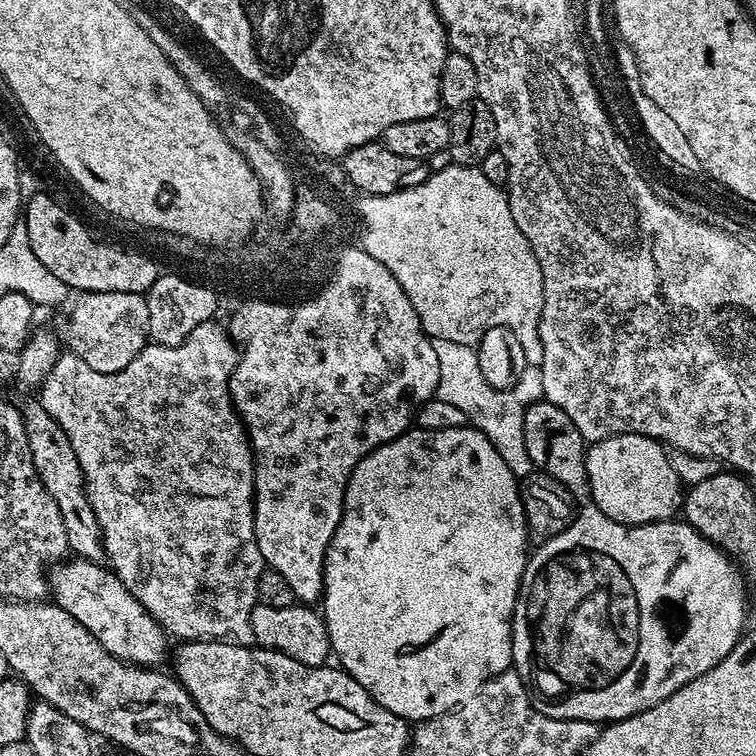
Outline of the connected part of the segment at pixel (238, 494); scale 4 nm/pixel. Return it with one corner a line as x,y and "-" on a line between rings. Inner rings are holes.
215,319
202,322
202,326
194,326
185,340
178,346
149,343
126,366
117,372
102,374
90,366
86,366
83,355
65,351
54,362
54,370
46,378
46,382
38,389
38,401
45,407
54,422
66,430
66,438
70,438
70,446
74,446
74,454
78,454
78,462
82,466
84,485
88,488
90,506
94,506
94,514
104,535
104,555
111,571
138,598
140,605
160,623
169,637
177,636
177,641
189,640
227,640
238,644
251,645
252,612
258,603
259,575
265,570
262,550
258,550
258,542
254,534
254,461
252,446
248,443
248,433
240,413
232,404
232,395
228,392
228,379
236,368
238,348
227,327
223,323
216,324

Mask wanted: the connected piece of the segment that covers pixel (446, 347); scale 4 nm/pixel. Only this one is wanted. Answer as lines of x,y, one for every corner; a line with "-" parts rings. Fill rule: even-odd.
433,337
431,346
438,357
439,376
435,397
466,414
469,423
490,438
498,454
502,455
502,460
510,466
511,472
518,478
530,476
534,465
526,450
523,424
529,405
539,401
544,395
539,365
527,365
514,386
498,389
485,382
476,350
471,345

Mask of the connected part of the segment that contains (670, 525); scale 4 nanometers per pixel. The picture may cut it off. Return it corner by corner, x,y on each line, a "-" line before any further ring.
595,506
579,509
572,524
566,526
562,534
539,545
529,555
528,565
524,567
520,579
520,589
512,615
512,663
514,671
528,687
528,697
532,699
532,704
539,712
555,720
625,720
642,710
658,706
658,702
670,698
670,694
674,694
694,678
706,674
706,670
718,666
718,662
722,662
722,658
726,658
726,654
734,650
734,646
746,631
744,615
748,612
748,596
744,593
741,569
738,564
736,569
735,563
737,564
737,561
729,553
723,552
717,544
712,544
705,536
698,534
698,530
679,519
657,520
654,524
629,526
619,524
614,518
602,514
602,510

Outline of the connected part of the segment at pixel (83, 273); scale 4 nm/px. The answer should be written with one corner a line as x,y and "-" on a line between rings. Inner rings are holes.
39,190
26,200
22,208
22,221
29,235
29,244
34,257
46,270
60,278
69,290
80,292
138,292
146,294
150,286
162,275
159,268
148,256
140,252
127,252
112,244
102,244
84,229
79,218
67,212
52,196

